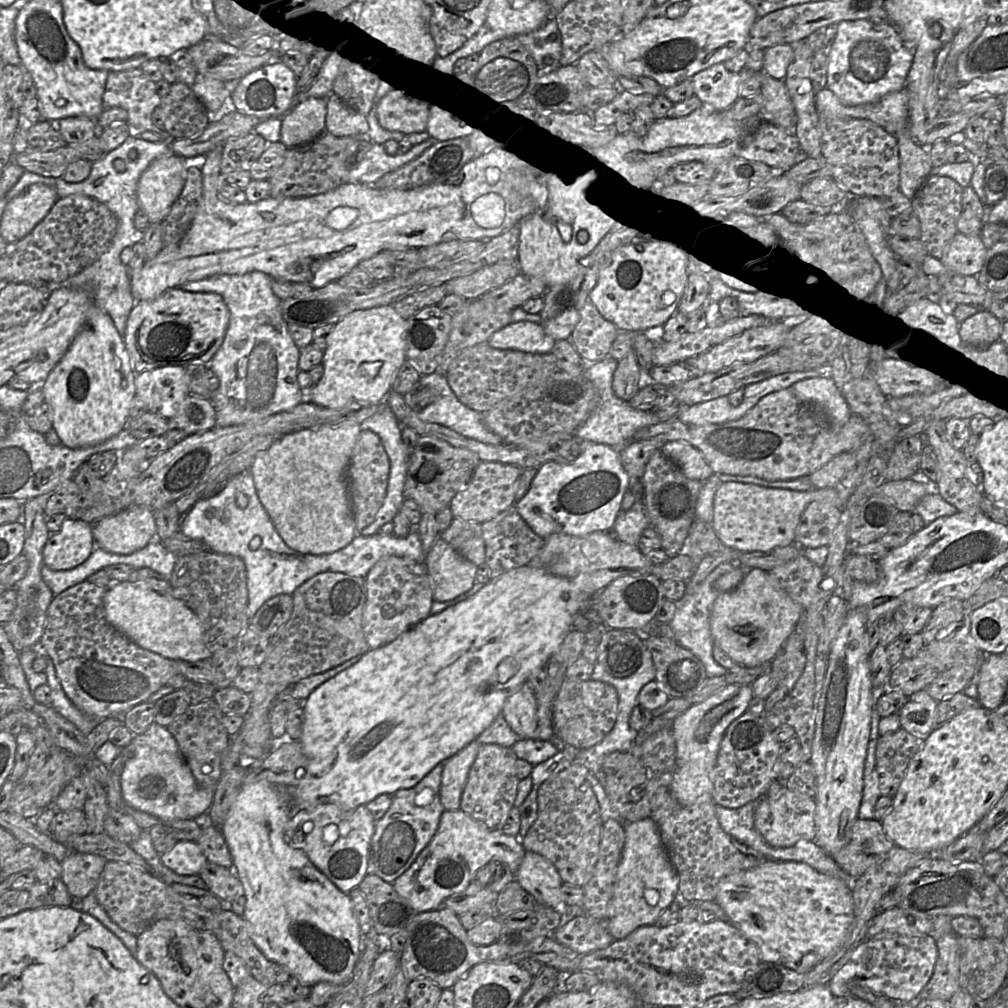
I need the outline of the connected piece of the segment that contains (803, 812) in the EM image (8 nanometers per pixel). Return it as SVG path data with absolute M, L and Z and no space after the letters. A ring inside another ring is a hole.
M775 781L763 796L754 813L754 825L770 846L790 847L800 840L814 841L816 835L815 811L815 799L791 791L786 787L784 781Z

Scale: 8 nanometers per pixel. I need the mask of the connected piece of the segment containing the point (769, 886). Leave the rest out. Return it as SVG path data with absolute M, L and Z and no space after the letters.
M767 859L758 866L724 877L718 884L715 902L728 921L757 946L761 961L780 964L801 974L810 972L838 948L854 919L850 885L796 861Z

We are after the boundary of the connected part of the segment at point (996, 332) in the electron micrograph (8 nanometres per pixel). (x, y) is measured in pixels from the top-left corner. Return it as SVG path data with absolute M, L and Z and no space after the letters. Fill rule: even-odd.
M979 309L975 314L958 323L963 343L975 347L988 346L1000 339L1002 321L989 311Z

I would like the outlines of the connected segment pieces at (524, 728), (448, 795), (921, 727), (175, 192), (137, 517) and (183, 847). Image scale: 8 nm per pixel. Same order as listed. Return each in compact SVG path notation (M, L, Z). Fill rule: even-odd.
M528 682L506 700L502 714L520 739L532 739L538 727L537 699Z
M475 739L443 761L445 765L441 778L440 800L445 810L460 809L461 796L481 745L479 740Z
M913 694L898 712L901 728L925 740L937 726L937 705L938 702L930 697Z
M169 155L154 160L142 173L137 186L137 199L140 211L144 212L150 223L162 223L173 204L180 196L186 179L187 161L178 155Z
M132 507L93 524L95 547L114 554L127 555L143 549L156 539L154 512Z
M178 840L167 852L160 855L164 866L178 875L198 875L208 862L201 847L193 841Z

